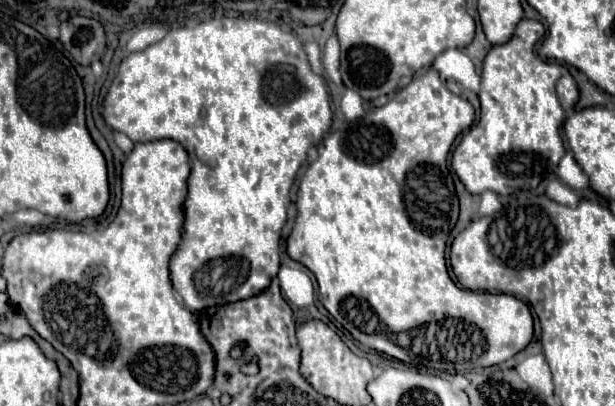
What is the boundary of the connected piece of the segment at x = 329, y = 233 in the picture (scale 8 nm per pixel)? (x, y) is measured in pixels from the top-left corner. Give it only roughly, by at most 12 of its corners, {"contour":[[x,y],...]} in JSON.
{"contour":[[430,68],[328,134],[288,256],[368,348],[464,374],[530,308],[458,288],[448,152]]}

